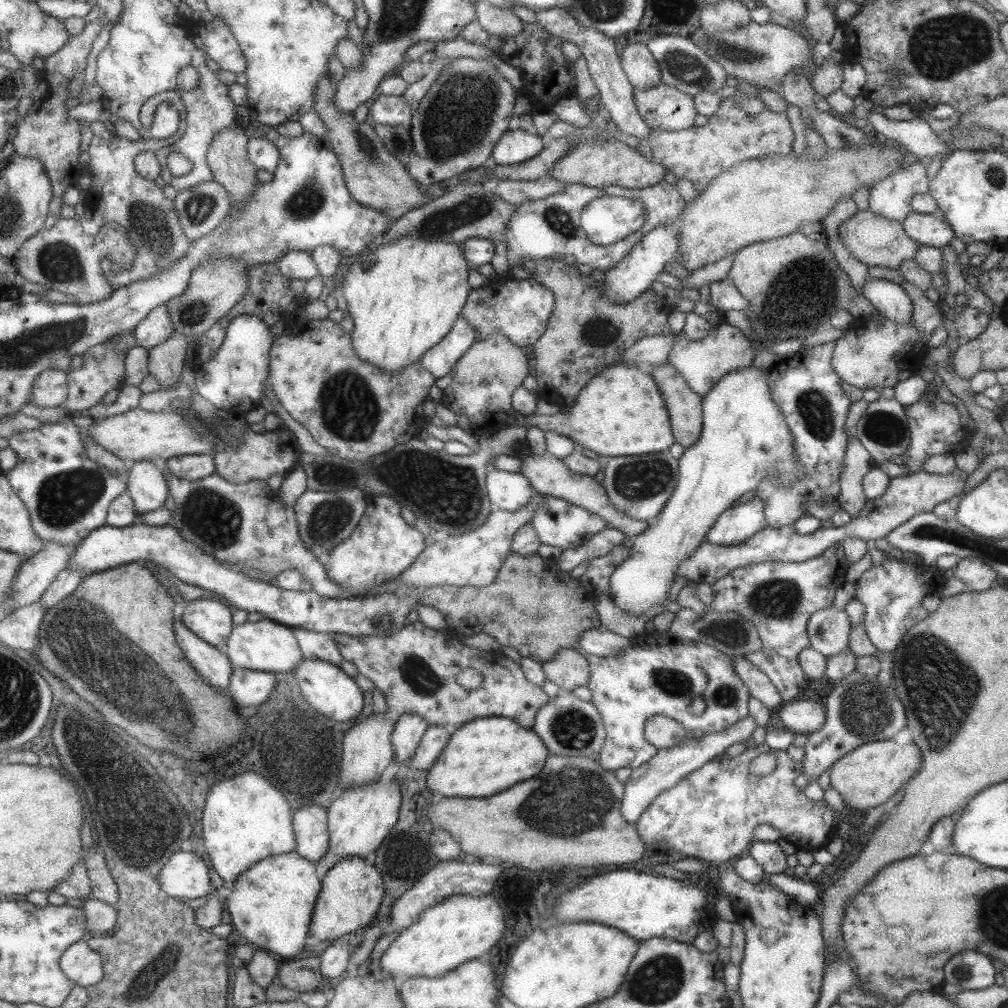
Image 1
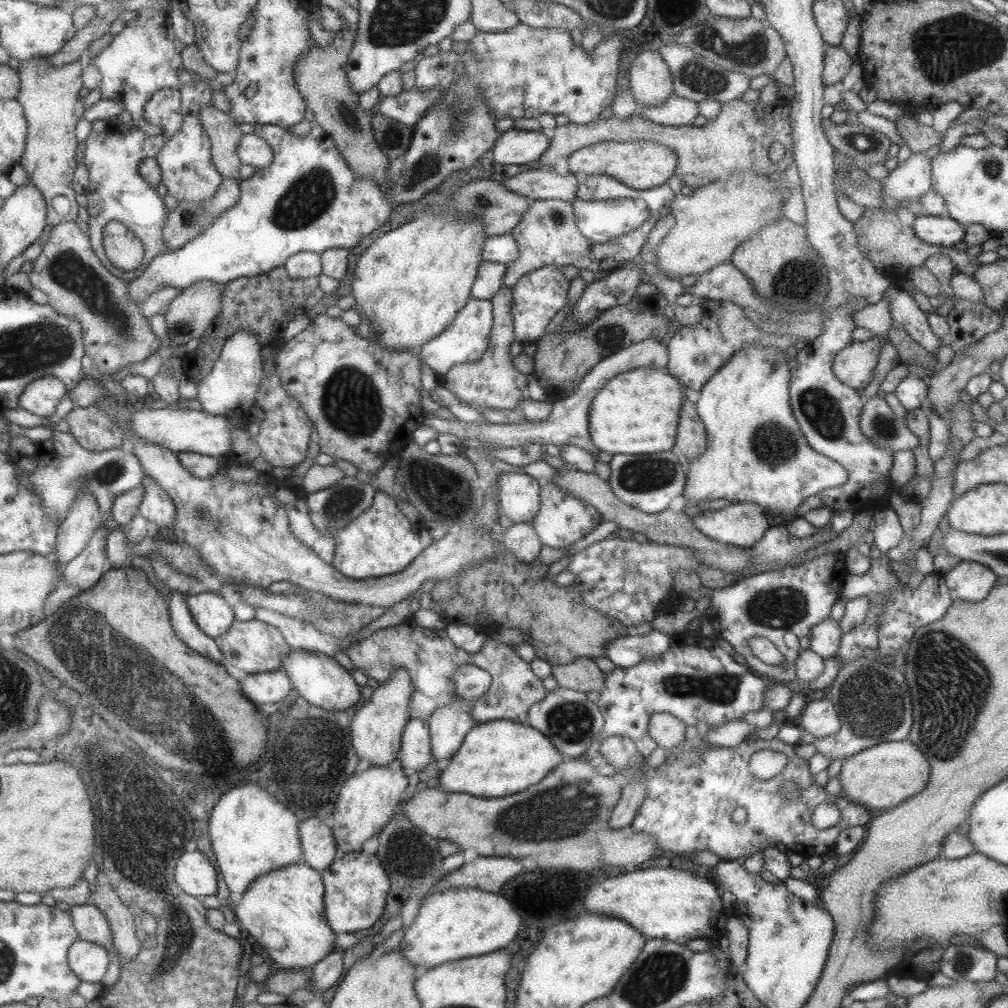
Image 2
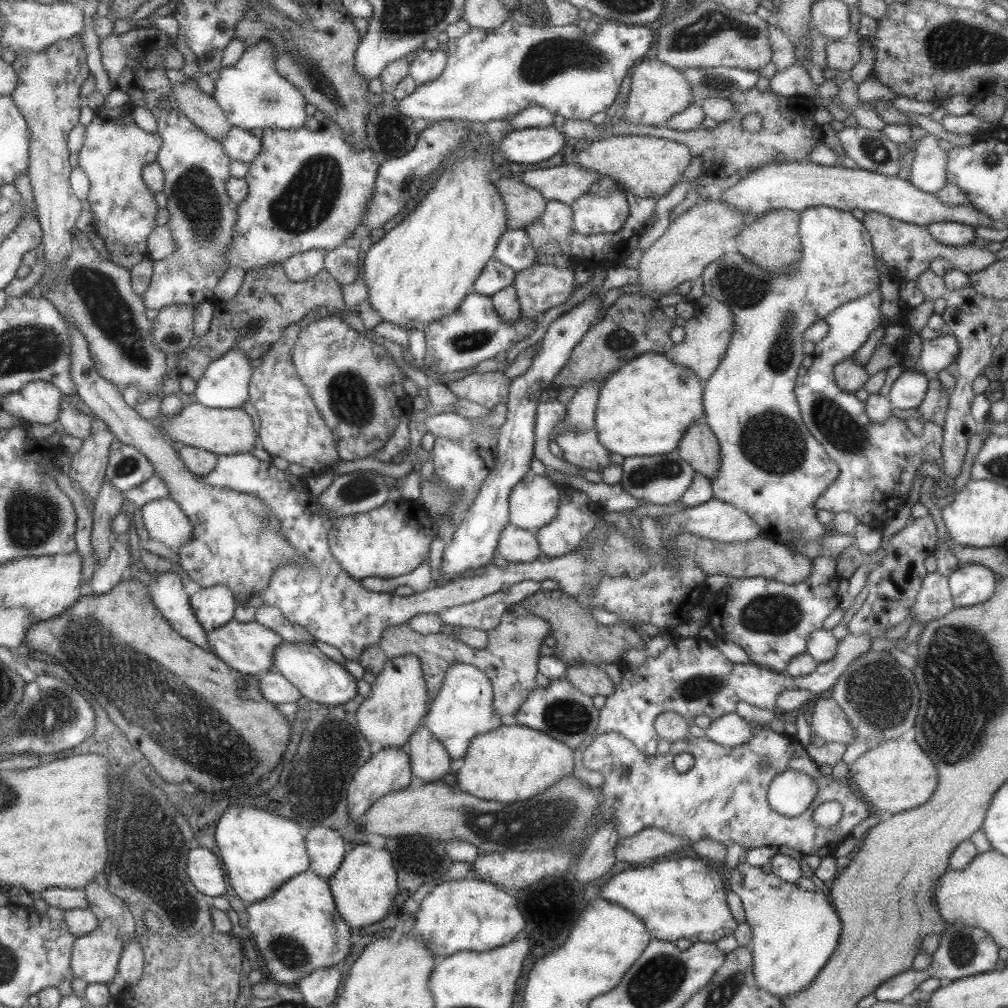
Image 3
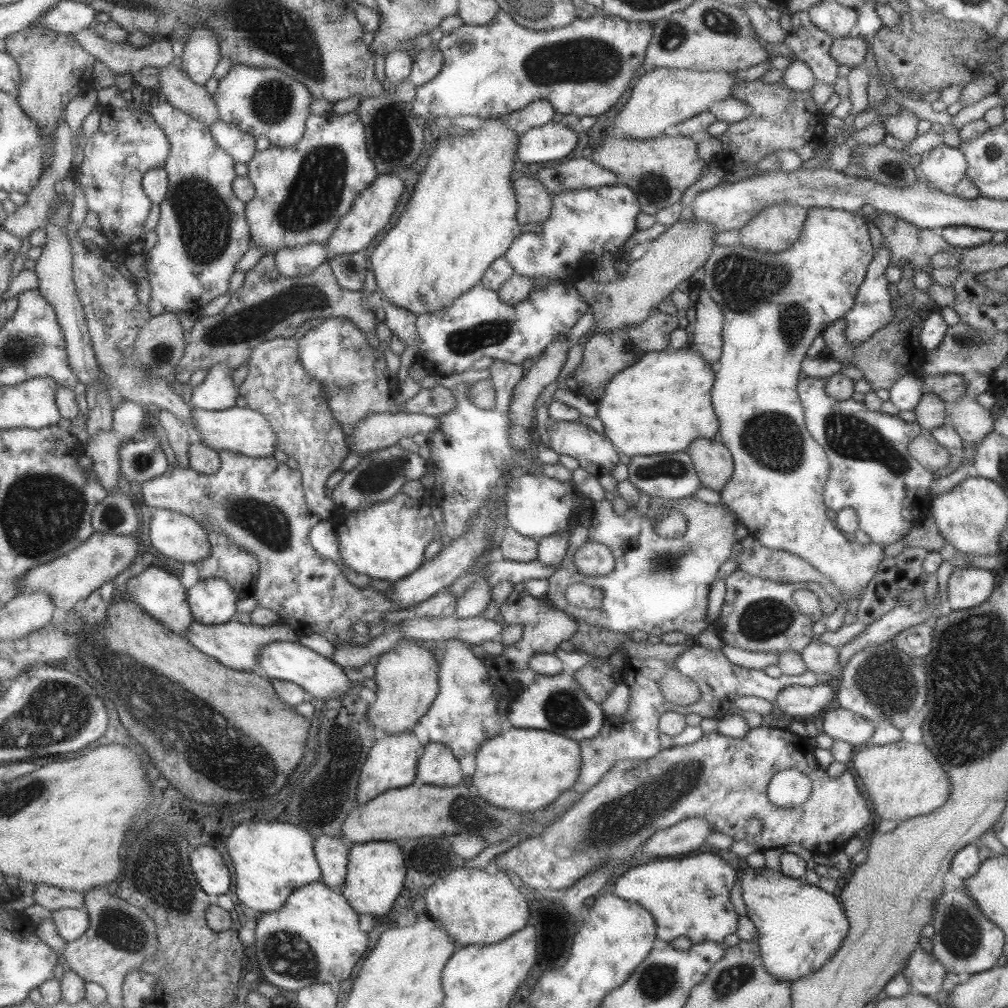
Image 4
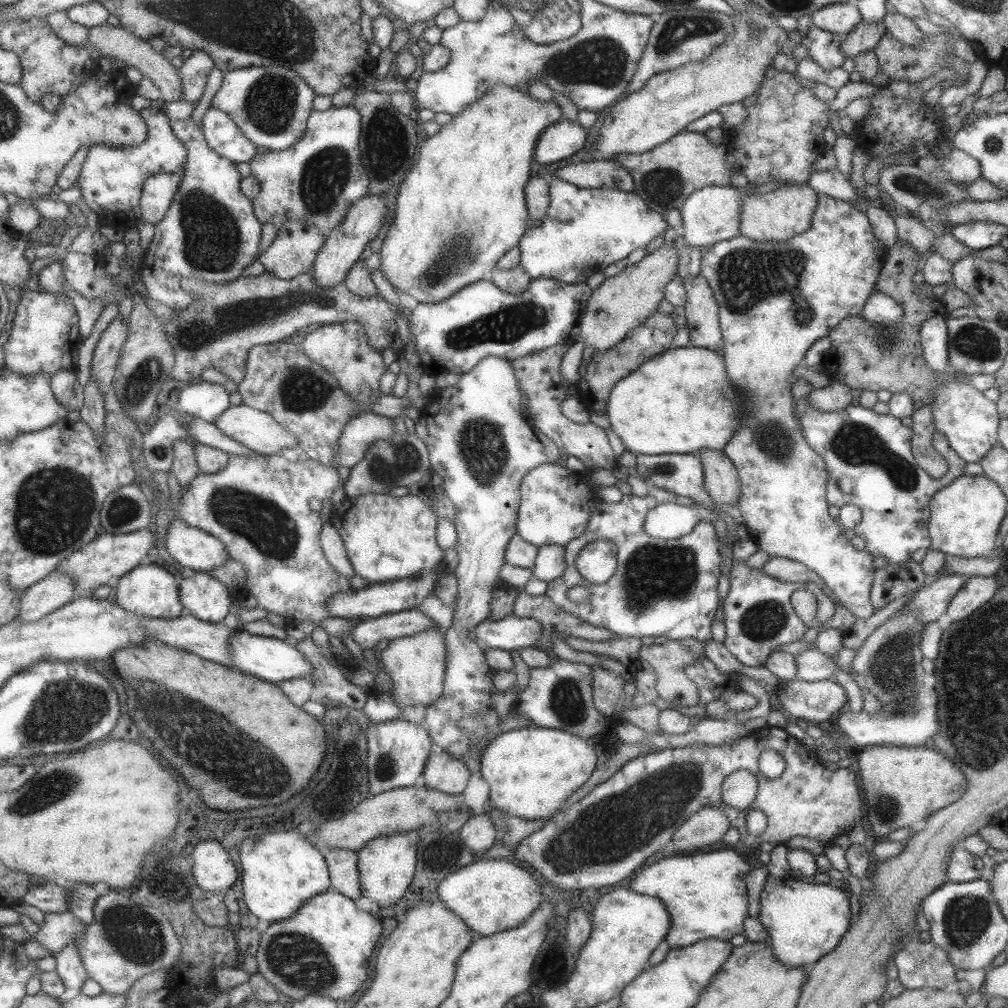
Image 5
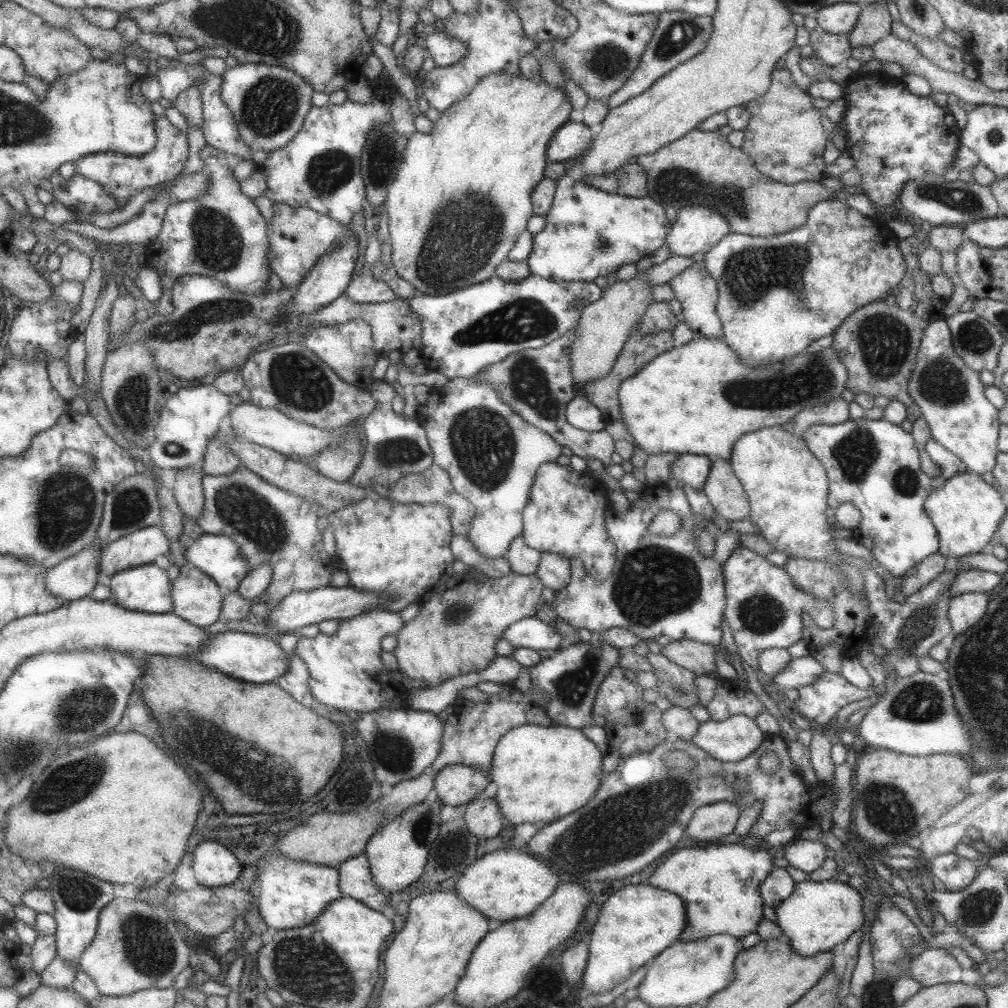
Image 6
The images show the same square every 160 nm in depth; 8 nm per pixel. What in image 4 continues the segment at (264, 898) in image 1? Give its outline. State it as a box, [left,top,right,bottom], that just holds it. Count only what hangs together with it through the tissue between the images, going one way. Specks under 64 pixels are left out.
[251,880,367,991]

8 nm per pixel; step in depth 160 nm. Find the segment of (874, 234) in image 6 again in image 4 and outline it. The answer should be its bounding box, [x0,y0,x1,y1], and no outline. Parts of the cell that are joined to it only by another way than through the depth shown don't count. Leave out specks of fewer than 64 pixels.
[702,208,884,595]

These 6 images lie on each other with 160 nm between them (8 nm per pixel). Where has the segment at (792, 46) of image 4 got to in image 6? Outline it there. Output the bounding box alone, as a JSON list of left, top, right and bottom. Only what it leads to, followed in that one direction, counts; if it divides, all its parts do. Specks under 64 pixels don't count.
[803,14,852,68]

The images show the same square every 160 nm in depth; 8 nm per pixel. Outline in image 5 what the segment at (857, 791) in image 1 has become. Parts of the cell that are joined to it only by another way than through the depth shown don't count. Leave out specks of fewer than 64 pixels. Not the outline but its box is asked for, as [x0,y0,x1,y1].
[855,746,967,836]

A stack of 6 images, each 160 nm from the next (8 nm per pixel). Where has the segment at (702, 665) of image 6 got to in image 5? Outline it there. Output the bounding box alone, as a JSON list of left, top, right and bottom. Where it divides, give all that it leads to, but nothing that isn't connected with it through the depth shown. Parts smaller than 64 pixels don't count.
[636,639,704,707]

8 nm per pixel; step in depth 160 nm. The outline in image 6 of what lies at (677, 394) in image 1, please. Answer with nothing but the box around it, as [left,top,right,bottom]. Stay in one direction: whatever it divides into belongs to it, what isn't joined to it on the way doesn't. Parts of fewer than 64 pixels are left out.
[701,458,748,522]

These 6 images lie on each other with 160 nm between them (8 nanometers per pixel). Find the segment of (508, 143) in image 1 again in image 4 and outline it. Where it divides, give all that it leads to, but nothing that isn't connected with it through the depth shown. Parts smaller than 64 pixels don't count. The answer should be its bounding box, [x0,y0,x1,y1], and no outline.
[517,121,577,163]

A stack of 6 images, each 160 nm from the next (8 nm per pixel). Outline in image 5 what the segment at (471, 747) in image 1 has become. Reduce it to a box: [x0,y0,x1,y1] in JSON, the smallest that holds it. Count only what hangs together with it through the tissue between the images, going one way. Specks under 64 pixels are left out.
[480,725,596,821]

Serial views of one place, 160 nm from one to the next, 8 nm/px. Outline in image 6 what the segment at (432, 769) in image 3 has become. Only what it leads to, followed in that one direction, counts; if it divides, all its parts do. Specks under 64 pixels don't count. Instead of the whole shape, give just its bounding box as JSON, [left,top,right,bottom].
[432,764,488,806]

